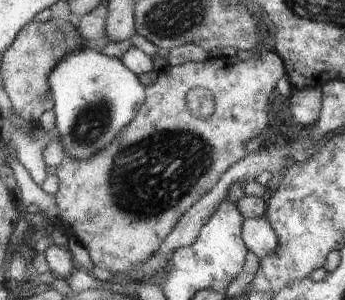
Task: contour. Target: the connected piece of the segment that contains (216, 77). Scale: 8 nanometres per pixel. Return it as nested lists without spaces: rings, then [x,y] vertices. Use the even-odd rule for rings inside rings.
[[[275,50],[265,51],[262,55],[253,56],[248,60],[241,60],[236,55],[232,57],[216,57],[209,58],[205,62],[186,62],[181,66],[169,65],[162,70],[157,80],[146,87],[145,106],[137,112],[137,118],[133,120],[133,124],[129,124],[129,128],[125,128],[125,132],[121,132],[121,136],[117,136],[117,140],[113,140],[113,144],[109,144],[109,148],[105,148],[105,152],[97,152],[95,156],[91,156],[87,162],[77,160],[70,154],[66,154],[65,162],[55,168],[55,175],[60,180],[61,188],[56,194],[56,204],[59,210],[59,219],[61,223],[61,230],[65,231],[68,237],[72,237],[81,243],[87,250],[94,266],[103,268],[111,274],[131,274],[135,272],[142,264],[145,264],[153,255],[155,255],[165,242],[165,239],[172,234],[173,229],[180,222],[181,217],[191,208],[195,206],[208,192],[220,182],[221,176],[227,172],[235,163],[244,159],[250,152],[247,150],[246,145],[255,140],[260,135],[264,135],[267,131],[267,122],[269,122],[269,114],[267,110],[271,104],[273,92],[277,88],[277,82],[287,74],[285,70],[285,63],[282,56]],[[203,87],[211,90],[215,96],[215,114],[212,118],[201,120],[195,118],[187,106],[187,96],[193,88]]]

